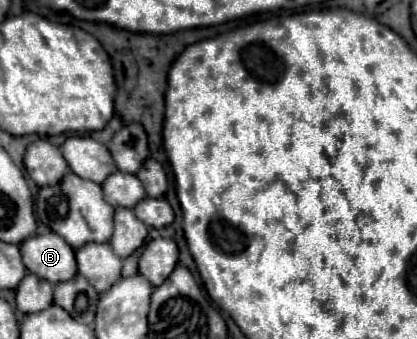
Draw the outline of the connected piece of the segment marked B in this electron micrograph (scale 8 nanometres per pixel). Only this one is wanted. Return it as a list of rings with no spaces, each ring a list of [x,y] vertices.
[[[53,232],[35,234],[21,242],[21,256],[31,274],[49,282],[65,282],[77,274],[73,248]]]

